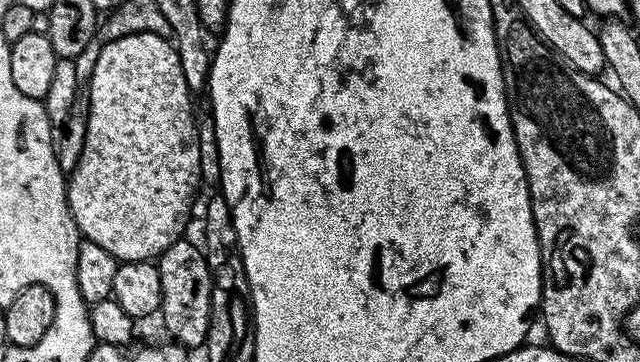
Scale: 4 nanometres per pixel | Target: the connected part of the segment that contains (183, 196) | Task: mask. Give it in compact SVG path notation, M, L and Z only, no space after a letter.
M149 32L128 34L124 38L104 43L86 90L89 93L88 126L78 163L66 181L68 209L72 212L81 238L98 243L98 247L110 251L110 255L114 255L117 262L152 261L159 258L160 253L170 247L170 243L185 236L184 228L187 227L188 216L192 213L192 200L195 199L196 188L200 185L200 137L196 134L196 117L192 114L194 95L186 87L186 78L182 75L182 63L178 59L175 44L167 36Z

